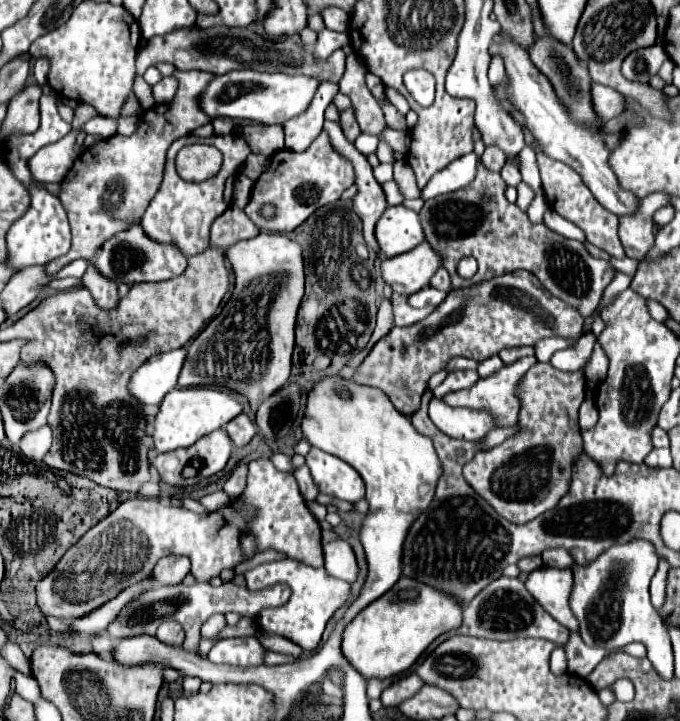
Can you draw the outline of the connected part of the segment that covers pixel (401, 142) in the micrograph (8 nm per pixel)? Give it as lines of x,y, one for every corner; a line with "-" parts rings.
386,128
382,134
380,134
382,140
386,140
392,150
398,150
398,152
408,152
408,144
410,144
410,138
408,138
408,132
406,130
394,130
394,128

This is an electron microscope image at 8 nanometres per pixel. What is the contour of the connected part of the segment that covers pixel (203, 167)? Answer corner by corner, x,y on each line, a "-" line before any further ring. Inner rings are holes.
184,146
176,156
176,170
186,182
204,182
215,176
222,164
222,154
214,146

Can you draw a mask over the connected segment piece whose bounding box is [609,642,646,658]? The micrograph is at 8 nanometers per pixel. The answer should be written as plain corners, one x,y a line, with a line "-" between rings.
632,642
632,644
628,644
628,646
622,646
621,649
612,651
609,655
613,655
616,652
626,652
626,654
630,654
630,656
634,656
634,658
646,658
646,646
642,646
640,642

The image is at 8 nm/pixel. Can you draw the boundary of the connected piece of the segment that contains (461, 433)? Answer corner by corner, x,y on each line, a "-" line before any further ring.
438,398
430,400
430,418
446,436
458,440
478,440
494,428
490,414
474,414
474,410
452,410
452,406
444,406
444,402

